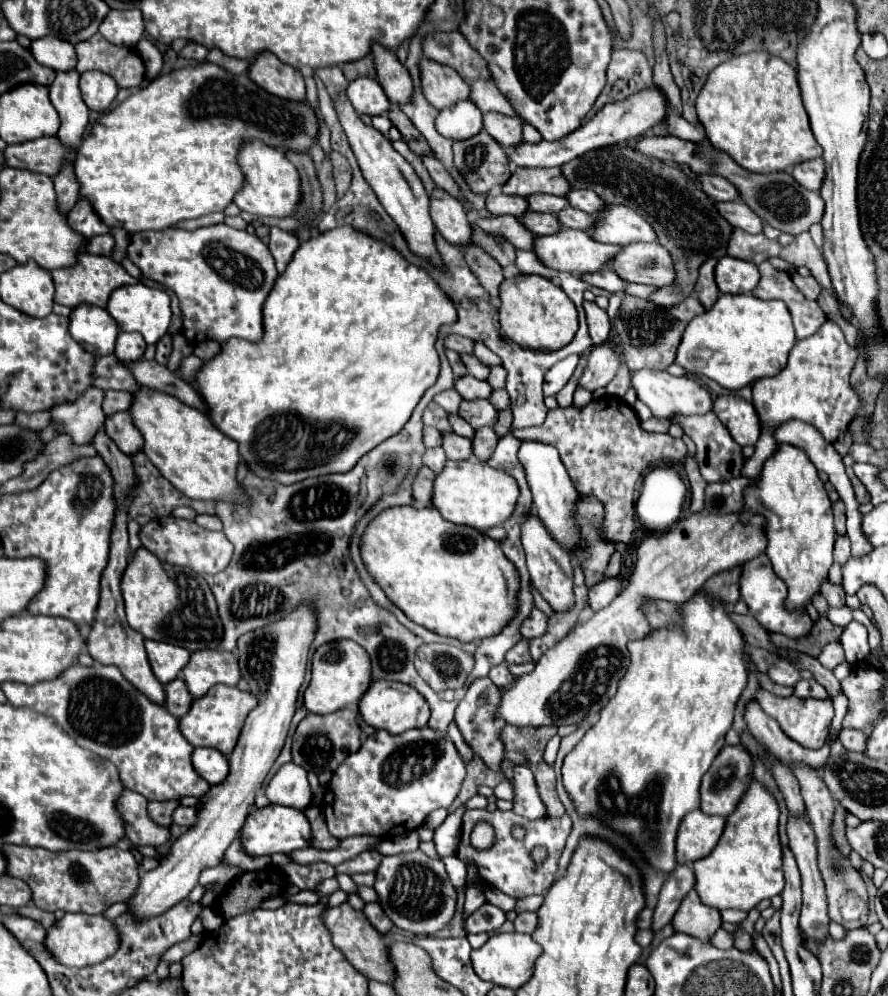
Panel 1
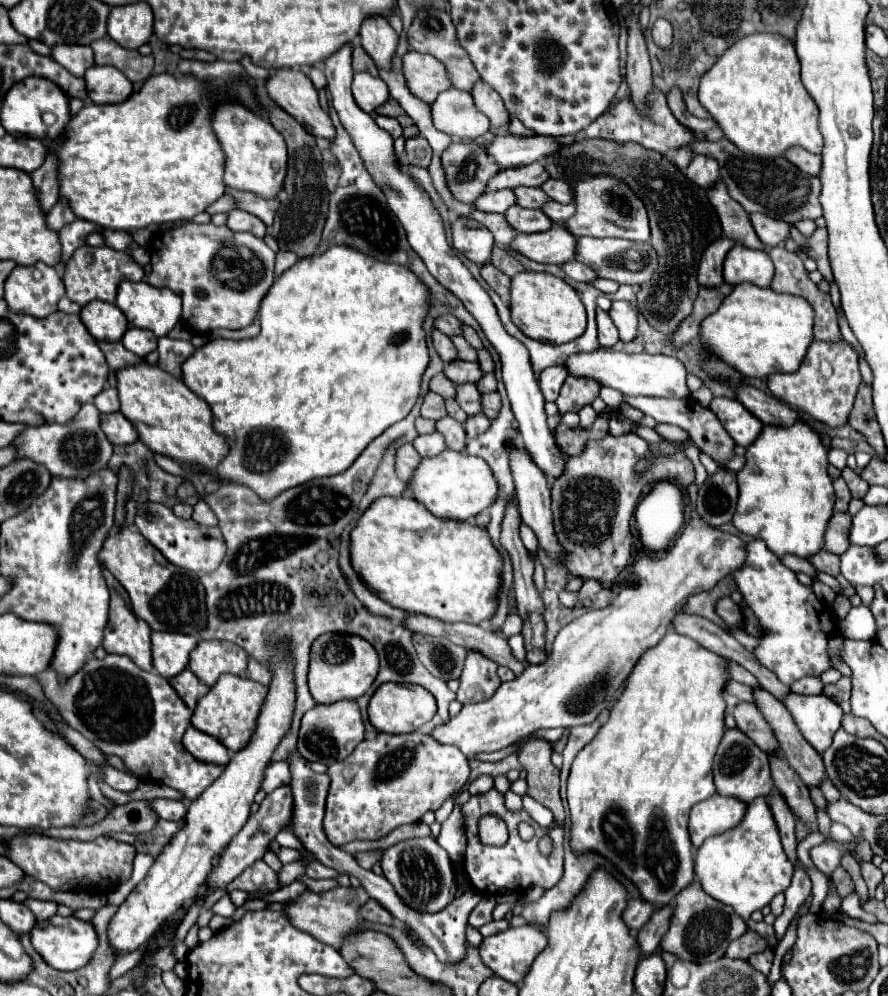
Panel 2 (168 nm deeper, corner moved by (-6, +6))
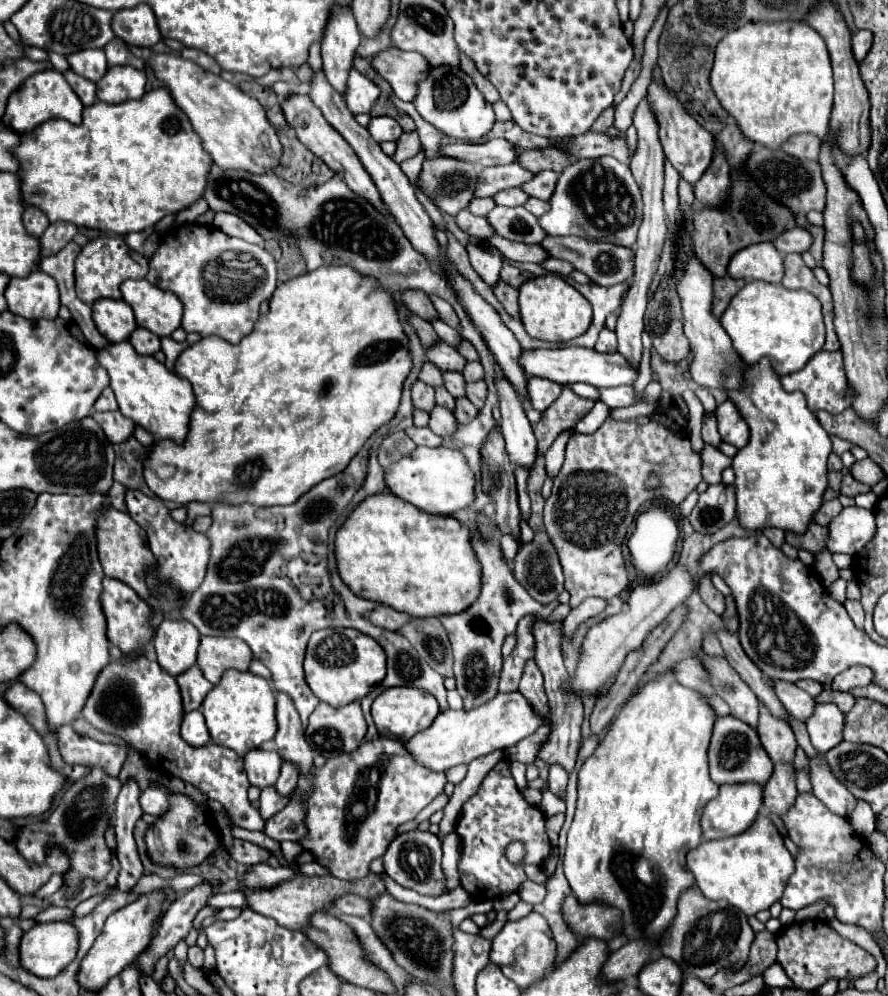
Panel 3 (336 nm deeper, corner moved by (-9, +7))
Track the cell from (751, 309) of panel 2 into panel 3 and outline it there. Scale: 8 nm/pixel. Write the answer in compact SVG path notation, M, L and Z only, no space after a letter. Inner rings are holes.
M747 282L723 312L721 326L731 336L735 350L747 364L753 366L761 358L769 358L779 376L801 370L825 342L819 300L809 292L787 290L781 284L769 282Z

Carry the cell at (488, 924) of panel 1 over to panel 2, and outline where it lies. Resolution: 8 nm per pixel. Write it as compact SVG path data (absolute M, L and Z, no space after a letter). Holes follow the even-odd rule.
M490 895L490 897L482 897L482 901L476 905L476 909L472 909L470 913L470 919L468 923L476 929L480 929L484 923L492 921L492 909L496 907L496 899Z

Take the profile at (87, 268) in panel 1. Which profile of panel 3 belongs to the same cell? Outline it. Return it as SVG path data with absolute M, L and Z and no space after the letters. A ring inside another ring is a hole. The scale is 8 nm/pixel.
M99 236L95 240L91 240L87 246L83 246L83 250L79 252L77 260L75 260L75 290L77 290L77 298L83 300L85 304L93 304L99 298L113 298L113 300L121 300L121 292L119 292L119 284L125 280L139 280L145 278L149 270L147 260L131 250L123 236Z

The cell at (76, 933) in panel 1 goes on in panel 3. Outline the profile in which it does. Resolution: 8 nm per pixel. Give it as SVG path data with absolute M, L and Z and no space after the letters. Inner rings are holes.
M45 922L21 938L21 964L41 978L57 976L79 948L79 930L71 922Z

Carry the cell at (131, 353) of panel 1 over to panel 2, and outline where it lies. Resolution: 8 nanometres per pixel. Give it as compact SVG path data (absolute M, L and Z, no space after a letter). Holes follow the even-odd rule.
M132 327L124 333L122 337L122 343L128 351L132 351L134 355L138 357L146 357L148 353L152 353L156 349L156 337L152 331L148 329L138 329L138 327Z

